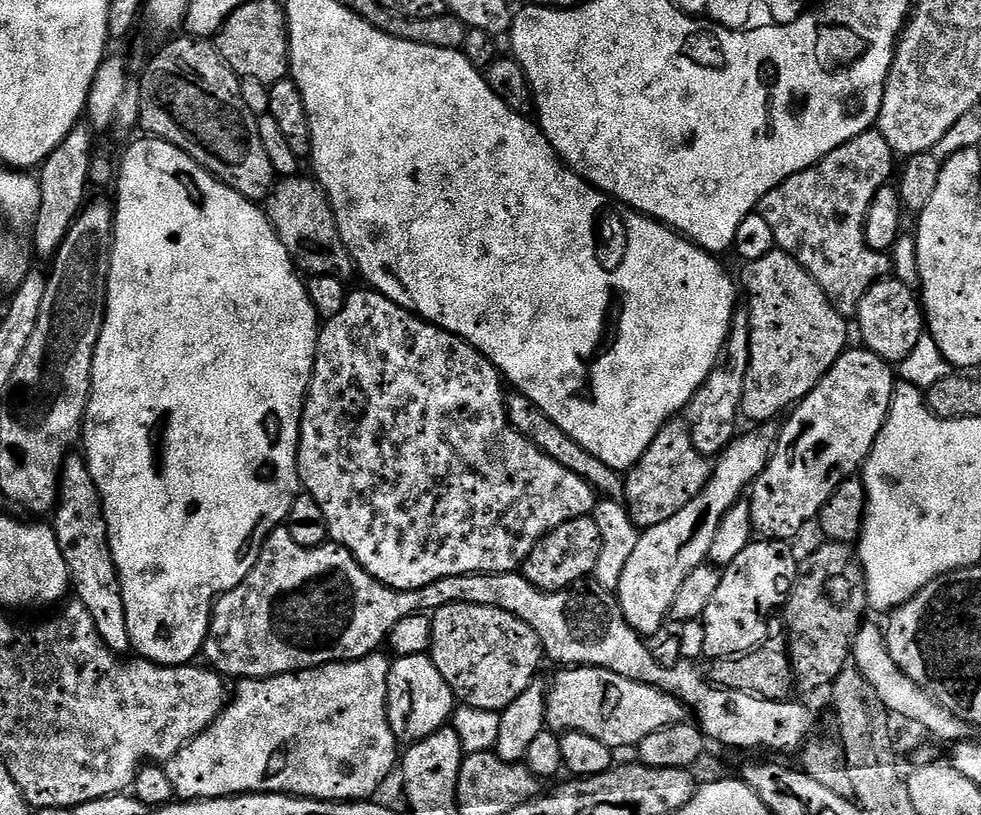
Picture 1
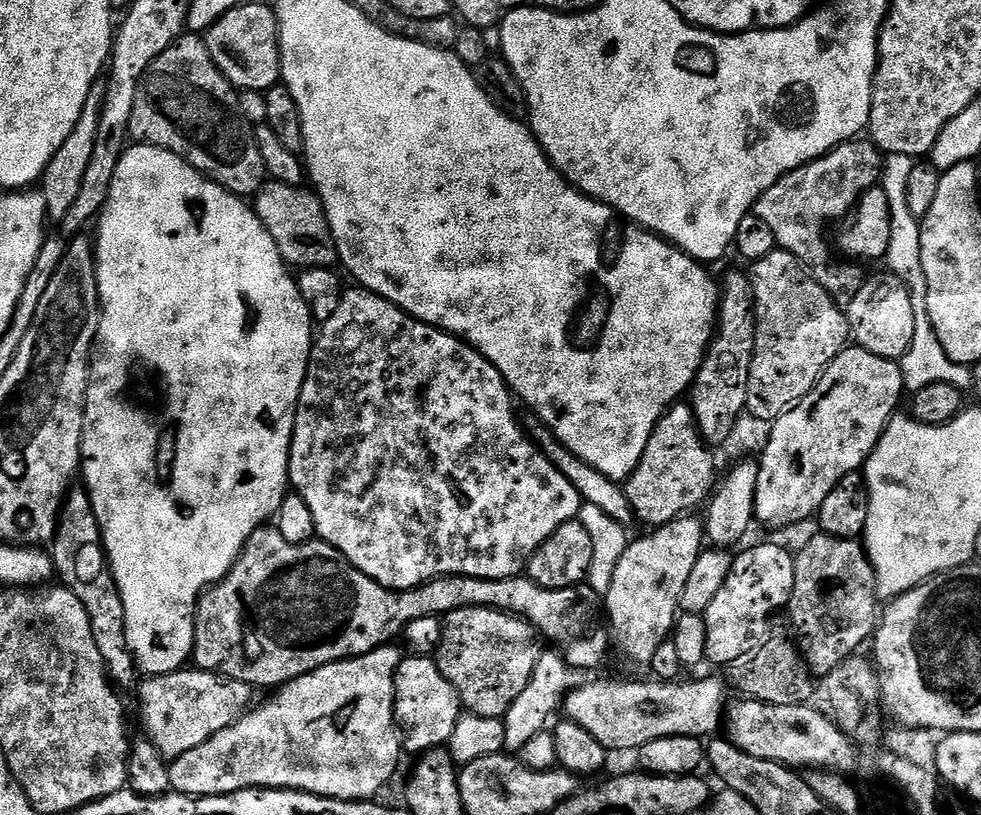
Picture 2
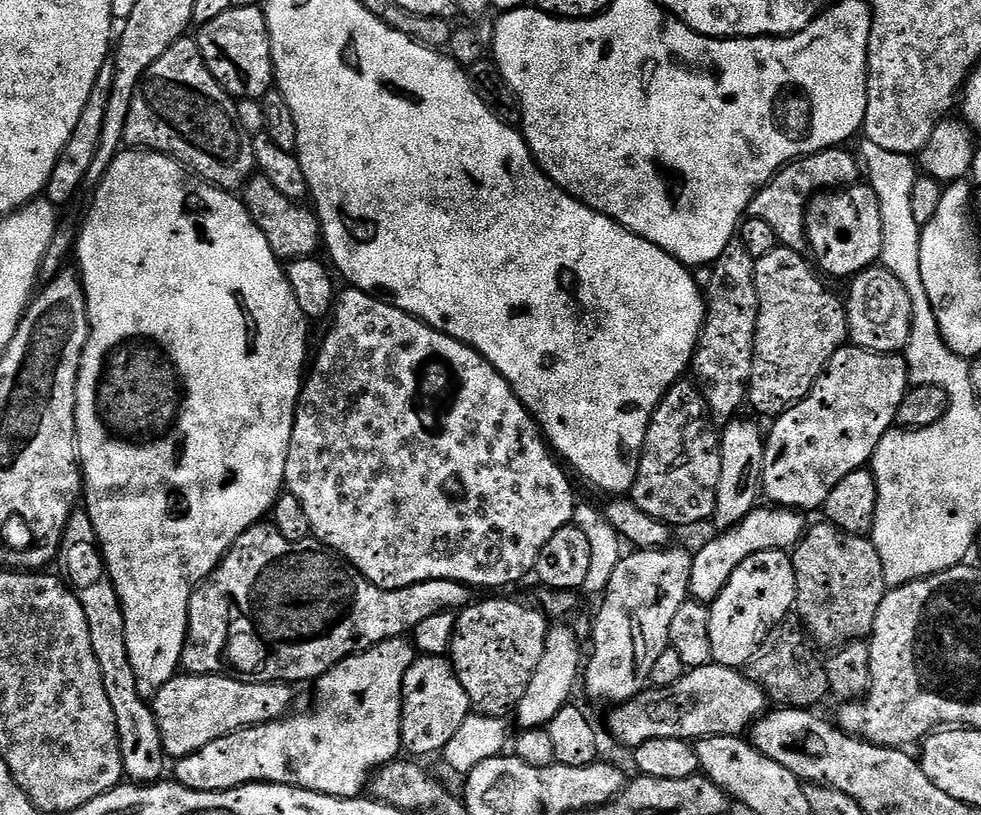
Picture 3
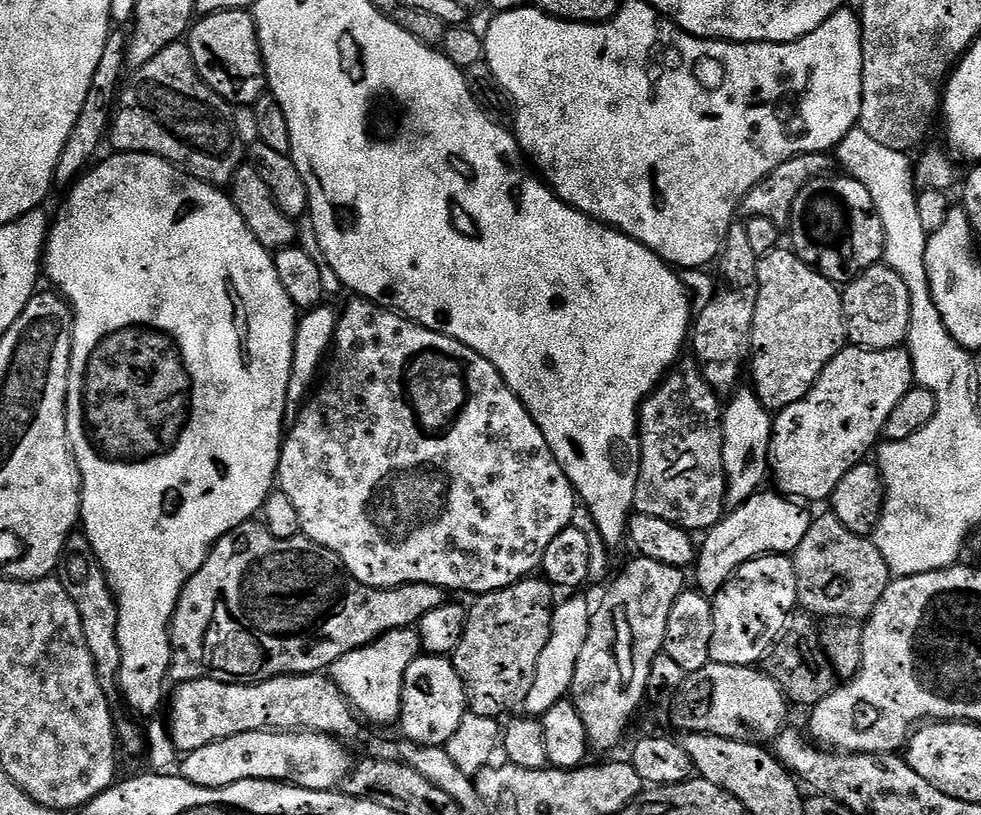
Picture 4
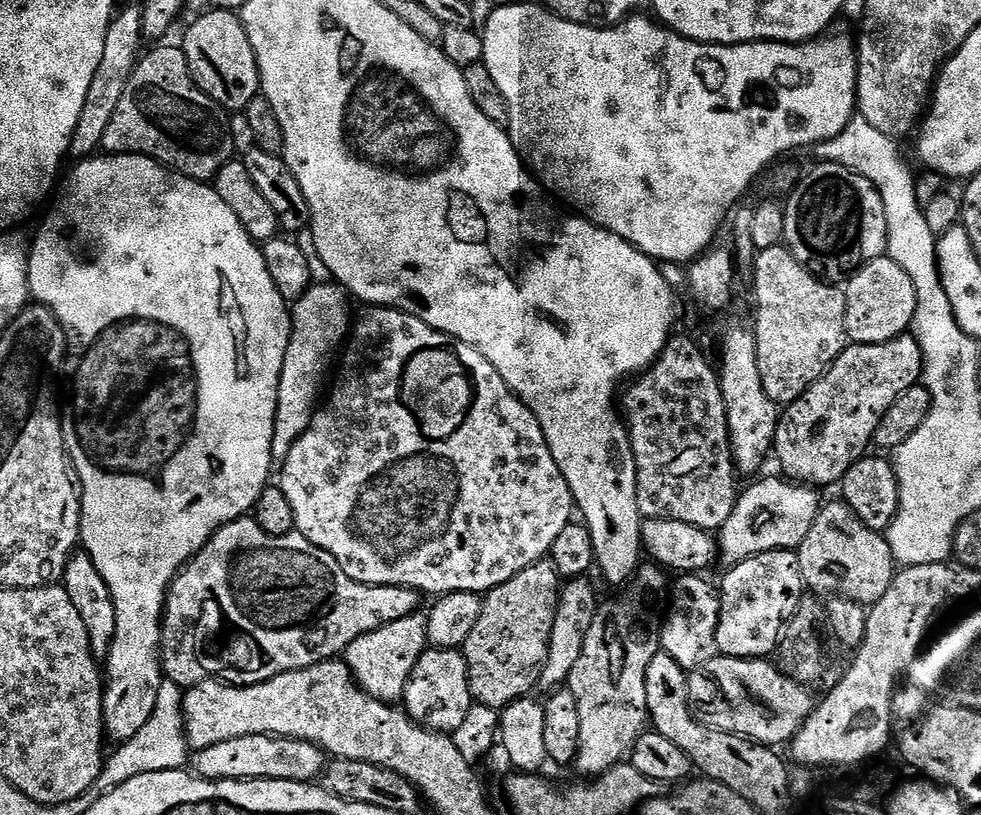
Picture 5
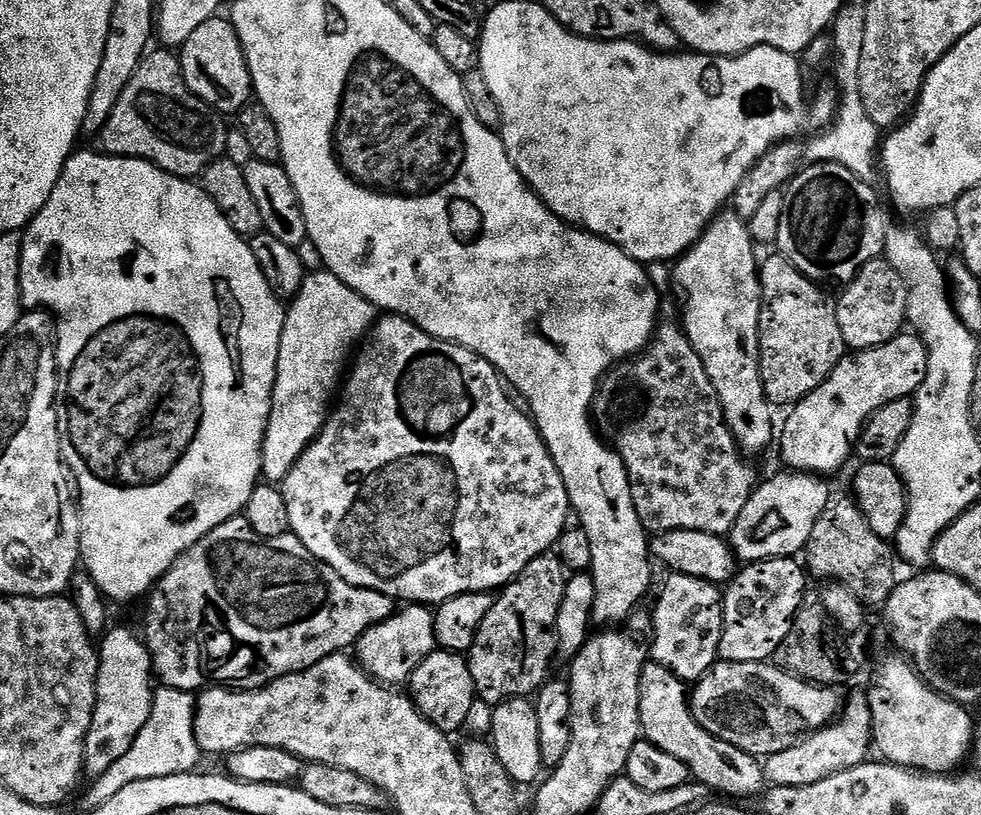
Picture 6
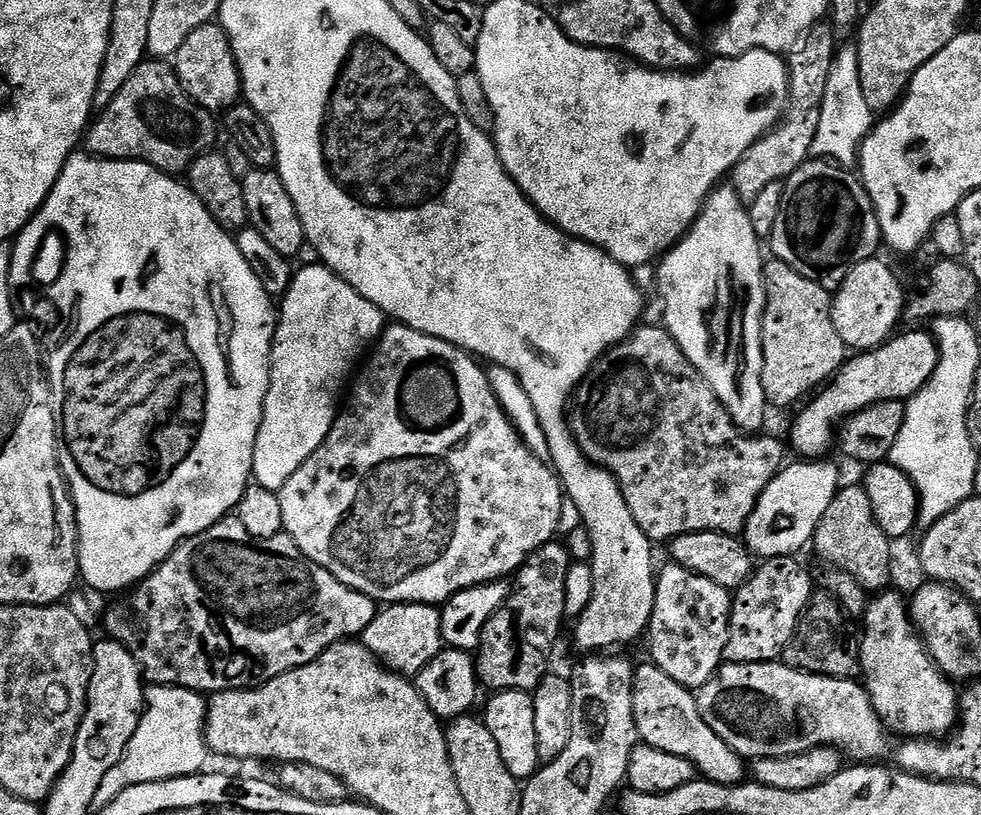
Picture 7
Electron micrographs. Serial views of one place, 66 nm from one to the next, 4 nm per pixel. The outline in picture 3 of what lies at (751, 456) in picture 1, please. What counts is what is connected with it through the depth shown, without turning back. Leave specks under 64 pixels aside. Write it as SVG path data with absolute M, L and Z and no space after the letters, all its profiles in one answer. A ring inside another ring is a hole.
M646 548L632 550L620 559L614 574L610 577L608 588L602 593L600 613L592 624L592 657L587 657L582 668L582 688L588 691L592 700L605 700L608 706L624 704L649 687L654 662L658 654L670 645L670 622L678 614L678 606L688 601L690 586L690 566L693 553L684 548Z

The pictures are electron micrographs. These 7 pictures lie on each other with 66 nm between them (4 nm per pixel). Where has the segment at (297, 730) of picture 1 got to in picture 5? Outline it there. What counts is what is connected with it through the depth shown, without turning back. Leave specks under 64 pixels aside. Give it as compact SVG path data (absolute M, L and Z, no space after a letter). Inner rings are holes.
M417 614L398 618L398 622L390 622L355 640L348 647L346 663L352 677L367 696L384 704L395 705L403 701L410 674L428 647L428 621L423 615ZM247 736L234 738L230 742L218 742L206 750L195 753L190 760L190 768L201 780L293 780L299 784L312 782L326 767L325 753L304 740L281 740L275 736Z

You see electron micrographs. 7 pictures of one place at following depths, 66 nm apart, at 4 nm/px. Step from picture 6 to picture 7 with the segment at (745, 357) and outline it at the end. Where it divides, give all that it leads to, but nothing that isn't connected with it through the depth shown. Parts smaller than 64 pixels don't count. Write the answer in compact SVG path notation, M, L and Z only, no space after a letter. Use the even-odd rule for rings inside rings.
M731 186L717 187L704 203L704 209L700 211L700 217L692 229L664 253L656 268L654 285L655 291L660 291L660 300L664 303L663 327L668 329L674 342L678 342L702 378L706 378L740 431L749 434L763 433L764 419L770 413L768 399L762 390L762 326L764 303L768 296L764 293L766 260L760 257L760 248L762 242L754 234L754 226L750 226L747 207L738 198L736 189Z

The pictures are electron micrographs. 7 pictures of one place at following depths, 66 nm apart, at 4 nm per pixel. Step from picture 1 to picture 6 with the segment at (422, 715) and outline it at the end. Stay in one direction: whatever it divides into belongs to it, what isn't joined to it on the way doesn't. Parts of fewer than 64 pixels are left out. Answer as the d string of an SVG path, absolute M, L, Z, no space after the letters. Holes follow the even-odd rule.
M443 650L431 652L422 662L422 666L414 670L410 681L410 695L418 711L431 724L449 734L455 734L458 730L460 732L465 727L467 714L478 699L467 659L459 652Z

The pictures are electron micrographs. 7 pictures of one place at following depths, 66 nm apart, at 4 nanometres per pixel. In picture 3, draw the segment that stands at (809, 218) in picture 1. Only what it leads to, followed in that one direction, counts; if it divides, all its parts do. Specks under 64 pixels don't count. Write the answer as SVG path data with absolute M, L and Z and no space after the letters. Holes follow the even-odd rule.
M844 146L828 148L824 152L815 152L803 160L793 160L784 165L773 176L767 186L752 199L751 215L762 218L774 229L777 241L785 248L803 253L806 248L806 233L804 230L804 213L809 200L821 190L839 190L849 187L861 179L862 164L855 155L848 153Z

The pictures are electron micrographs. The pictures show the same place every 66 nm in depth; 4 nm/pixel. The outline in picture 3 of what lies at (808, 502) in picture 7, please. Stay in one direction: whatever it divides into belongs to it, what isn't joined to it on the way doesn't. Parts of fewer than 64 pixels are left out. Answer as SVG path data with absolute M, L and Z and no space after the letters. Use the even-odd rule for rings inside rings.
M757 506L746 518L742 518L733 528L723 529L713 540L708 540L700 549L695 549L690 566L689 597L699 600L701 604L711 605L722 594L726 582L730 582L730 574L738 570L746 558L755 552L779 552L795 549L800 537L806 531L806 523L799 511L779 506Z

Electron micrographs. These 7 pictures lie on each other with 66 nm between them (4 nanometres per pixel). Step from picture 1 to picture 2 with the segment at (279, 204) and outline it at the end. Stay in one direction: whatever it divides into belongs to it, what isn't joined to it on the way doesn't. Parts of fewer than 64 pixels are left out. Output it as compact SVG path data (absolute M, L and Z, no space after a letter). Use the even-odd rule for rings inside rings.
M265 183L254 197L254 207L262 226L266 226L270 238L274 238L274 246L278 246L285 264L296 270L337 267L336 243L330 222L319 196L311 187L295 188L289 184Z

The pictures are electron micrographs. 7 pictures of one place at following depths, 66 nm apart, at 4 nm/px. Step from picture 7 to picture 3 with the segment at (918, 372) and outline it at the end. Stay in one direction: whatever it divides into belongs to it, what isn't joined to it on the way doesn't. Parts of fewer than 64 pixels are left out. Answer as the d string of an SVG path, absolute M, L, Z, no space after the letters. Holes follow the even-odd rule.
M845 346L840 348L834 354L834 358L824 368L824 372L818 379L816 385L810 390L810 394L806 399L800 400L798 403L787 408L780 416L775 417L772 429L767 429L766 439L764 441L764 486L763 495L768 496L773 505L781 508L791 508L793 510L805 510L804 508L823 509L826 498L830 498L830 490L834 490L834 486L838 486L838 482L842 482L842 478L846 478L846 474L850 474L854 470L865 467L871 461L873 454L876 452L878 442L882 442L882 438L891 432L896 424L896 415L898 414L898 406L902 406L902 398L908 392L910 381L908 381L908 368L910 364L903 355L893 354L890 352L871 352L865 348L857 348L855 346Z

